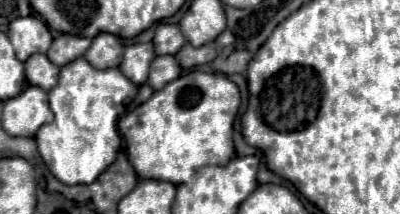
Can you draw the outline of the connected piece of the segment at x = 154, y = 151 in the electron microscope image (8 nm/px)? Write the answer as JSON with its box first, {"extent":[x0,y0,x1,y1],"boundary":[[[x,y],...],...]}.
{"extent":[119,69,241,185],"boundary":[[[194,69],[173,83],[167,83],[161,91],[155,91],[149,101],[135,111],[119,119],[119,131],[123,133],[129,161],[135,159],[135,171],[141,179],[165,179],[173,185],[187,183],[197,169],[205,165],[225,165],[235,157],[233,147],[233,121],[241,105],[239,87],[221,73],[203,73]]]}

